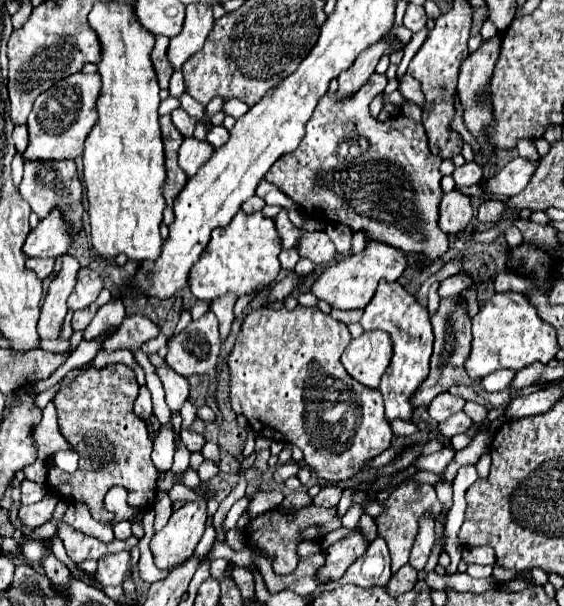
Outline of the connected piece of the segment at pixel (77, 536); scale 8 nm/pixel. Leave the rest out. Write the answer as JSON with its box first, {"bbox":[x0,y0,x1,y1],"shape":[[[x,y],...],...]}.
{"bbox":[56,522,138,564],"shape":[[[62,522],[58,526],[56,534],[62,538],[64,548],[68,552],[68,558],[76,564],[82,564],[84,560],[100,560],[108,554],[116,554],[116,552],[122,552],[122,550],[132,550],[138,544],[136,536],[128,538],[126,542],[114,540],[112,544],[104,544],[98,538],[92,538],[92,536],[86,536],[86,534],[74,530],[66,522]]]}

